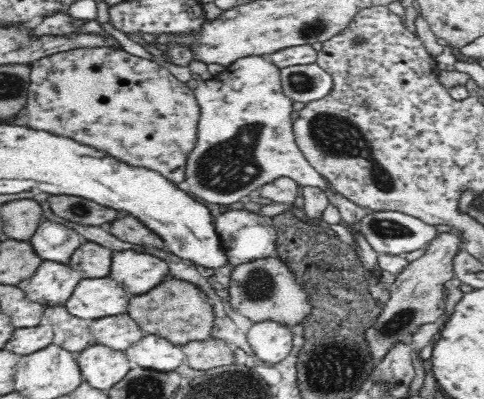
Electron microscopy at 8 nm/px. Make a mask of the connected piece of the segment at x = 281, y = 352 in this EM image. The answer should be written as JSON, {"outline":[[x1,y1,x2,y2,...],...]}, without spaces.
{"outline":[[263,320,257,324,253,323,246,337,254,354,262,362,271,362,276,365,285,360,293,348,292,327,283,326,272,320]]}

